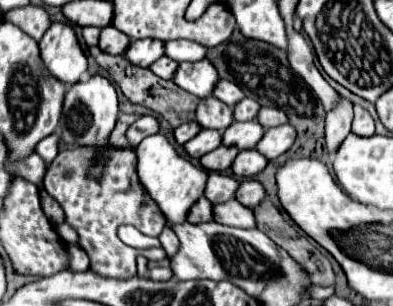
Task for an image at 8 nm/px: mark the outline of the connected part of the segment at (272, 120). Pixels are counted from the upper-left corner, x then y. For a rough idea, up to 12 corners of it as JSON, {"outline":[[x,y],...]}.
{"outline":[[263,107],[257,121],[265,127],[289,123],[281,109]]}

